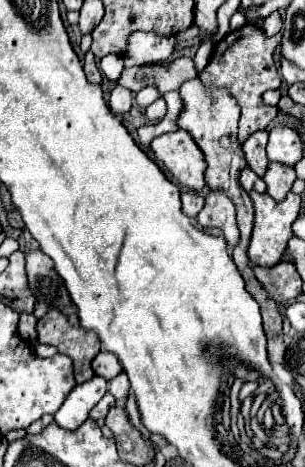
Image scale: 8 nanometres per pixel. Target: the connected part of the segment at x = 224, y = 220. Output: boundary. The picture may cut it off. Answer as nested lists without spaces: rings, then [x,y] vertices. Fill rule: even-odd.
[[[209,192],[203,210],[197,214],[197,222],[207,228],[223,230],[227,250],[233,252],[239,242],[239,228],[235,222],[235,204],[223,192]]]

